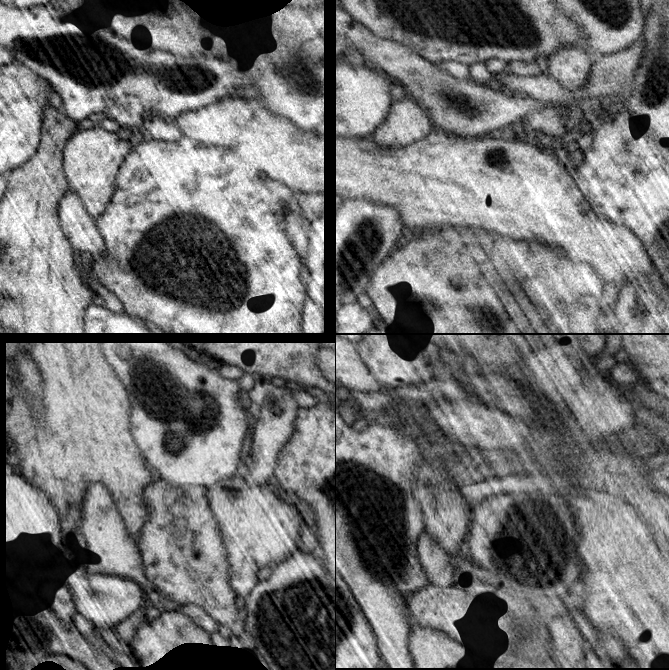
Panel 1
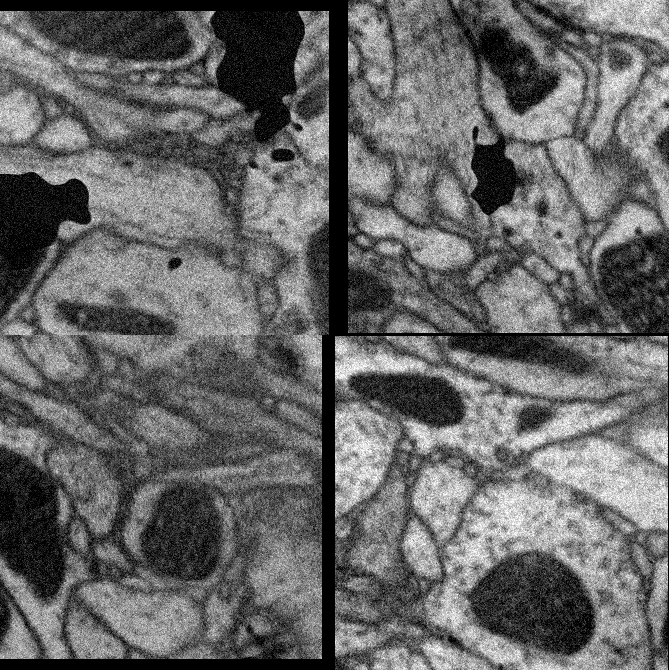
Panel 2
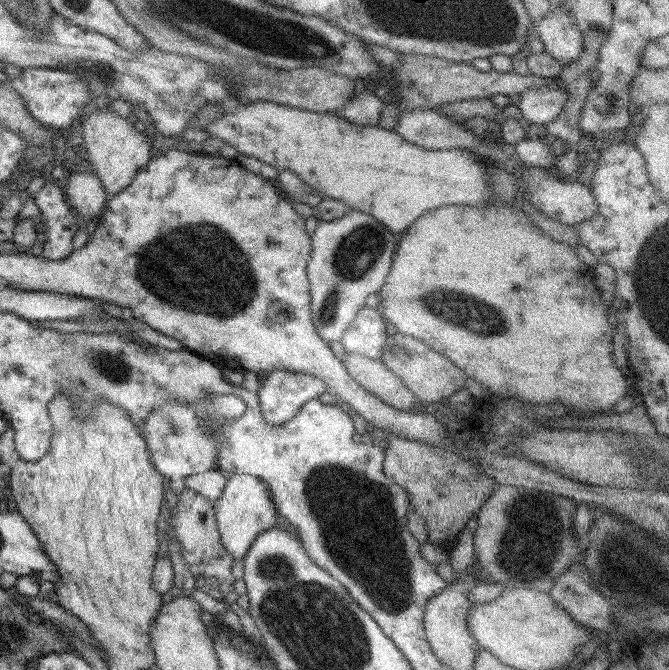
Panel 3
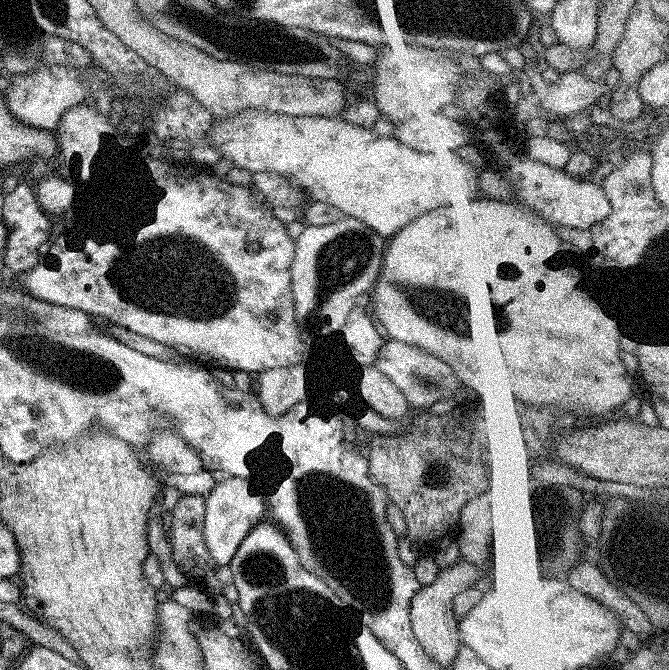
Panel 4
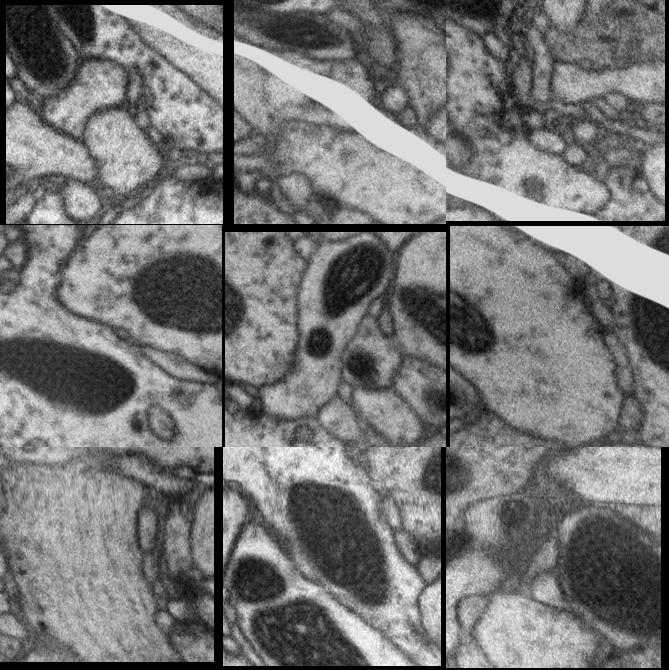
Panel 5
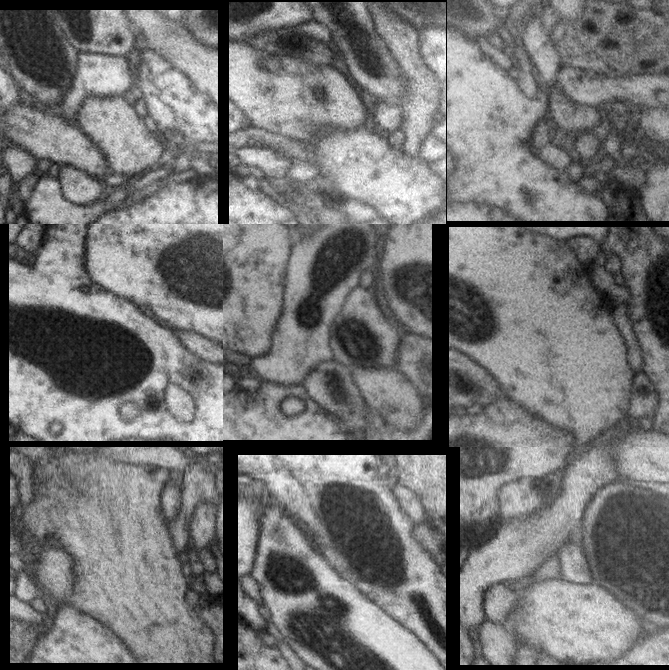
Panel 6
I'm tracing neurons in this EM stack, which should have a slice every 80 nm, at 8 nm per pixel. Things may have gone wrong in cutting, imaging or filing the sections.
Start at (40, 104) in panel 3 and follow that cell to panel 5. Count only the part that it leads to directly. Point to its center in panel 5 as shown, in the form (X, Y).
(99, 85)

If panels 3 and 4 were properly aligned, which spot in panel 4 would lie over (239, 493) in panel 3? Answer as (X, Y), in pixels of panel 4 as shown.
(234, 494)

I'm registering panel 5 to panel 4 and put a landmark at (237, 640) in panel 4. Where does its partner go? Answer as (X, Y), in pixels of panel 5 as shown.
(233, 653)

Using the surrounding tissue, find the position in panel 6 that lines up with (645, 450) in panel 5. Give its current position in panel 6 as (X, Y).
(664, 438)

